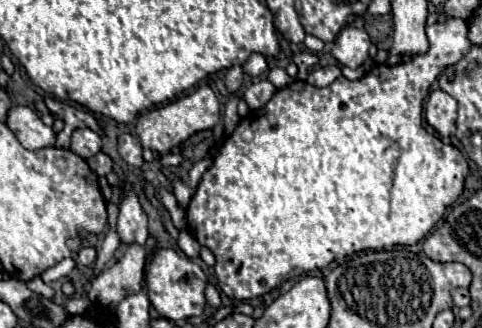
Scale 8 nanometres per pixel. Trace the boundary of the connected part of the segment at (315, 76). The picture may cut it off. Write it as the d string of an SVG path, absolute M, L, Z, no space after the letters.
M327 65L327 67L317 67L309 73L307 81L315 87L325 87L329 83L333 83L337 77L341 75L341 69L337 65Z

